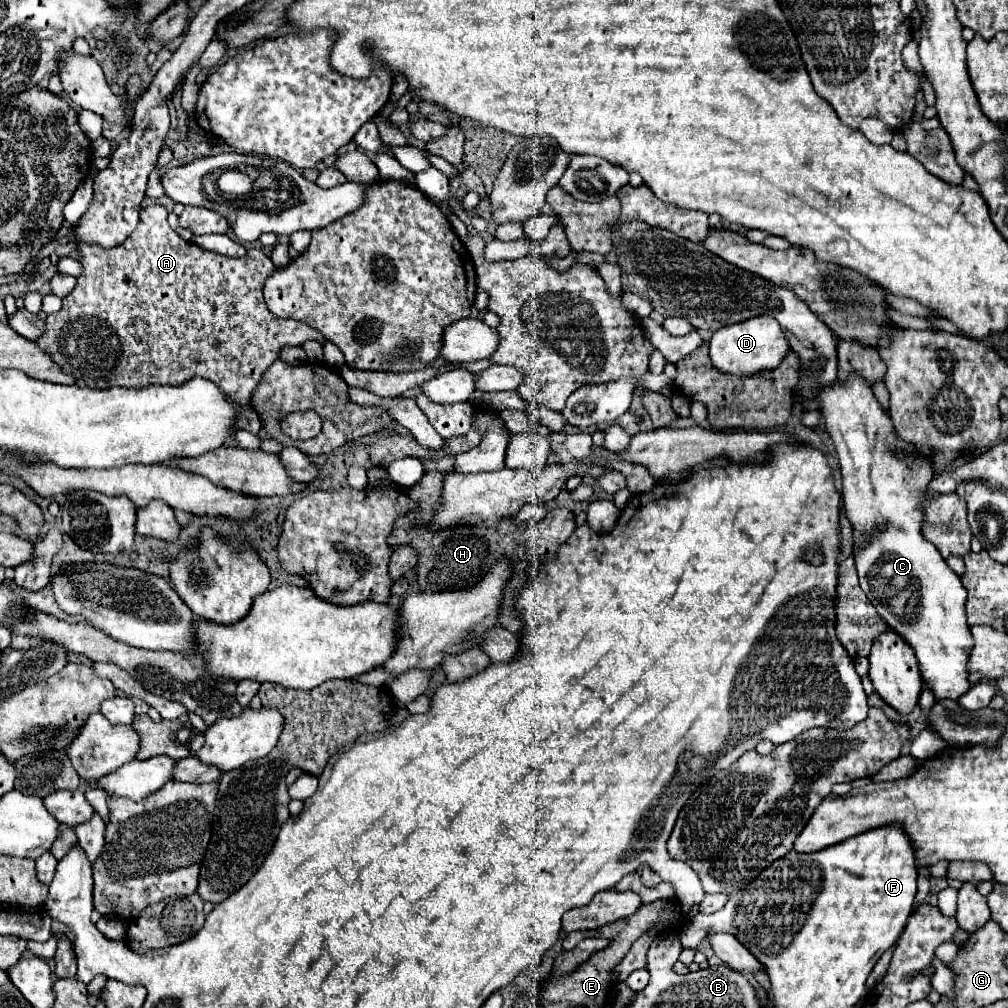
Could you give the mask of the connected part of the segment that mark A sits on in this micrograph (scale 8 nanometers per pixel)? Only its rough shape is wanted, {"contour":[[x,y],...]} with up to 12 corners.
{"contour":[[162,205],[82,275],[36,345],[92,389],[212,381],[248,407],[284,345],[260,249],[184,241]]}

